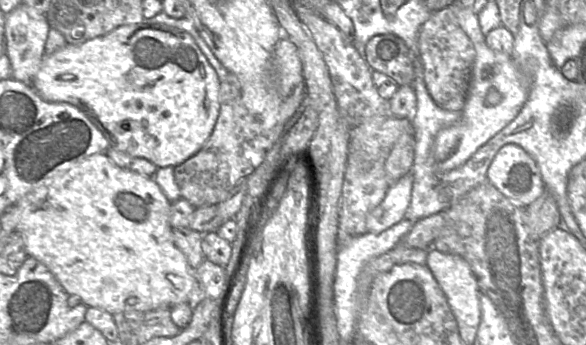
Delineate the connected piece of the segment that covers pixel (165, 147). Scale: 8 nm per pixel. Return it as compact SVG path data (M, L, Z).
M143 21L120 26L110 33L79 45L66 44L56 52L45 55L39 70L31 81L33 89L45 101L69 103L82 110L109 142L109 146L133 157L142 157L157 167L176 167L195 155L211 136L219 115L220 79L194 38L187 32L161 23Z

